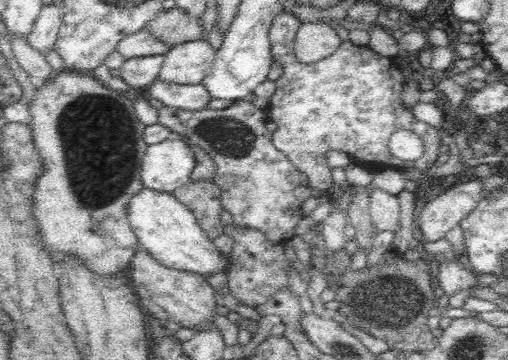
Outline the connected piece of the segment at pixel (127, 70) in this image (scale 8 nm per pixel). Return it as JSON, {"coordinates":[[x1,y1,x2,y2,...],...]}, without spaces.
{"coordinates":[[160,54,126,59,119,68,119,76,131,89,144,89,158,78,164,57,164,54]]}

